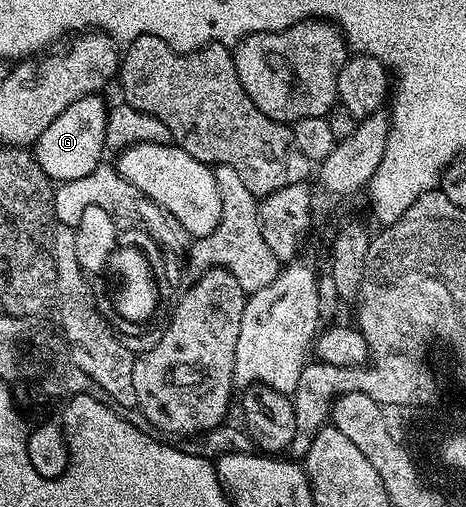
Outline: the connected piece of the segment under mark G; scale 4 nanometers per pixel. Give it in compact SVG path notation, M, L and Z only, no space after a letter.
M93 94L86 98L78 98L74 106L66 106L46 130L36 139L34 155L38 166L53 182L63 182L74 178L86 178L95 168L101 167L100 160L106 155L104 139L106 138L106 118L109 105L100 101L99 95Z

